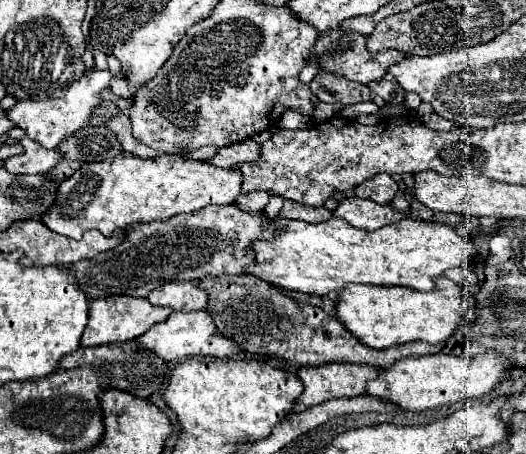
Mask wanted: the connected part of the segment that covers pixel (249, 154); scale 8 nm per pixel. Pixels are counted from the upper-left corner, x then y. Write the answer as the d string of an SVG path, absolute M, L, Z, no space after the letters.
M248 138L246 142L236 142L232 146L222 148L210 162L216 164L216 166L228 168L228 166L234 166L234 164L238 166L242 162L254 162L256 158L262 158L260 144L254 142L252 138Z

